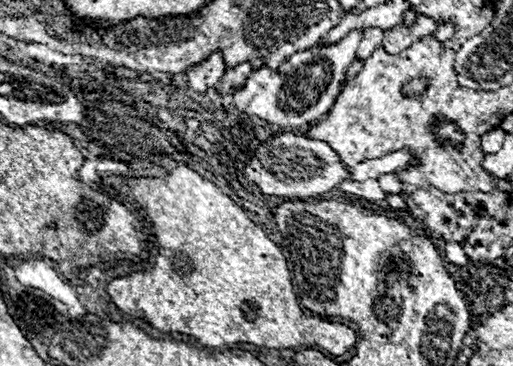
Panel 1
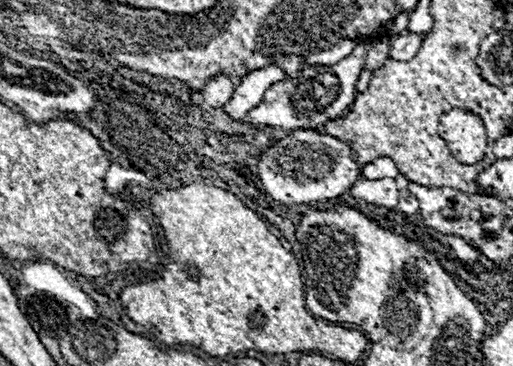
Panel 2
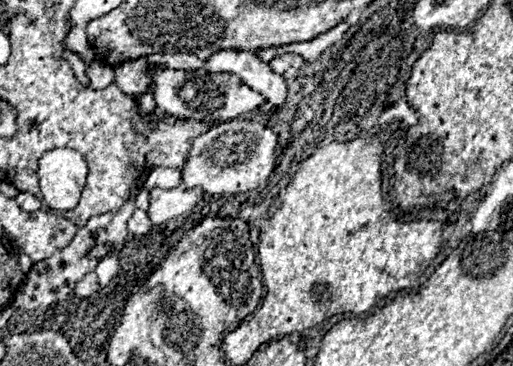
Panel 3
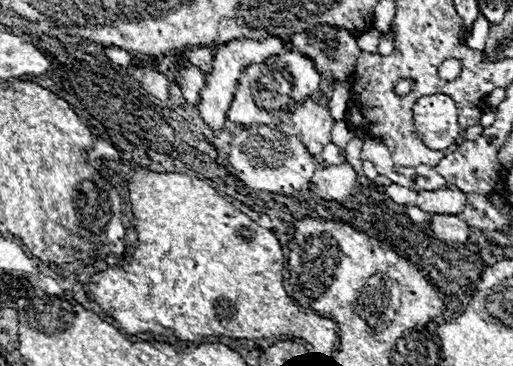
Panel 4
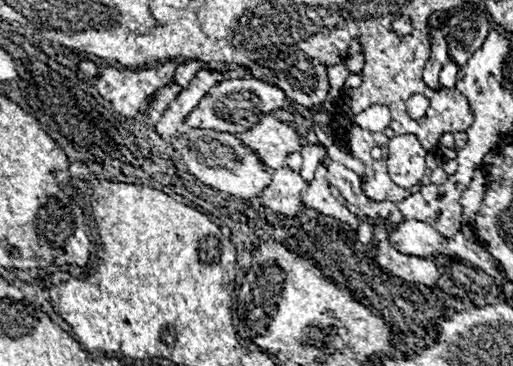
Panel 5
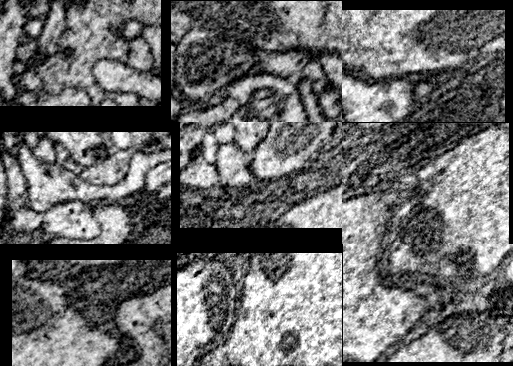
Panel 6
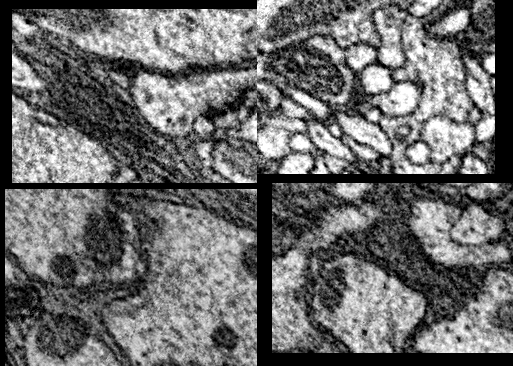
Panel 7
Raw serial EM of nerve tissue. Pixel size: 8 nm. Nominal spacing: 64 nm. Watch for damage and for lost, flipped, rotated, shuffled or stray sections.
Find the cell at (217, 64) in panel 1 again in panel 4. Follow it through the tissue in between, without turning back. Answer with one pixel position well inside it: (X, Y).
(189, 83)

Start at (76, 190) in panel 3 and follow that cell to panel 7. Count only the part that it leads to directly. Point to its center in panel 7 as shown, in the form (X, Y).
(445, 138)

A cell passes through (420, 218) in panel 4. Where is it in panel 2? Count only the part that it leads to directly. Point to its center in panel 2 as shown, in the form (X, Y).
(468, 256)

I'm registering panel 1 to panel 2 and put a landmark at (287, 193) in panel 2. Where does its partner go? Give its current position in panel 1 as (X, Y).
(268, 189)

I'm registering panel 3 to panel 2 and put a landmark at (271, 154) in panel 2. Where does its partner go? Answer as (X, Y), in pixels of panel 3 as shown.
(252, 136)

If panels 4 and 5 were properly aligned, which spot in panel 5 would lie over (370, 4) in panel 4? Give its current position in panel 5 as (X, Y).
(343, 35)

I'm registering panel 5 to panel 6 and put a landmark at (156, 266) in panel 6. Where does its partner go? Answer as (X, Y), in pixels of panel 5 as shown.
(343, 272)

